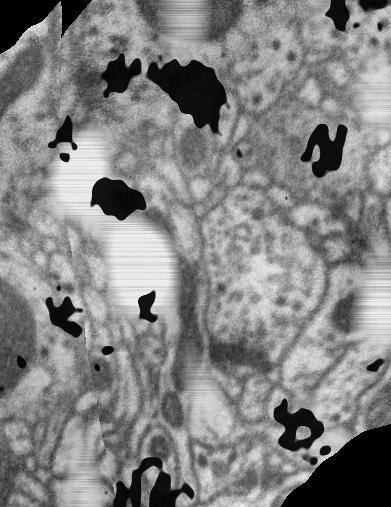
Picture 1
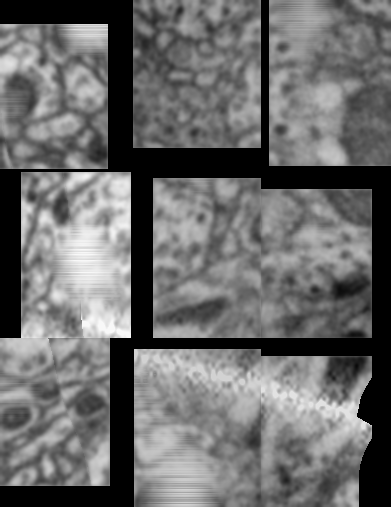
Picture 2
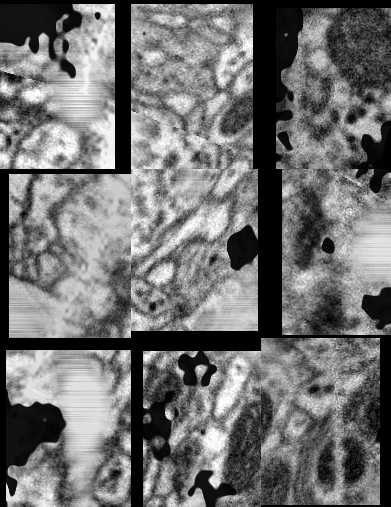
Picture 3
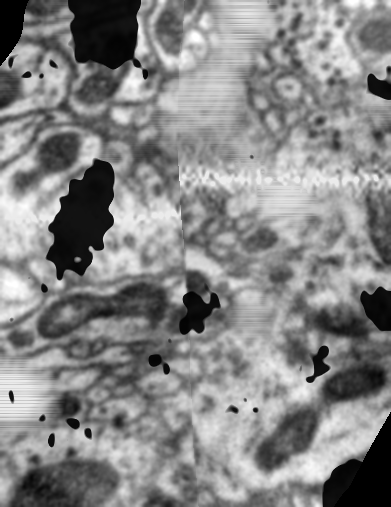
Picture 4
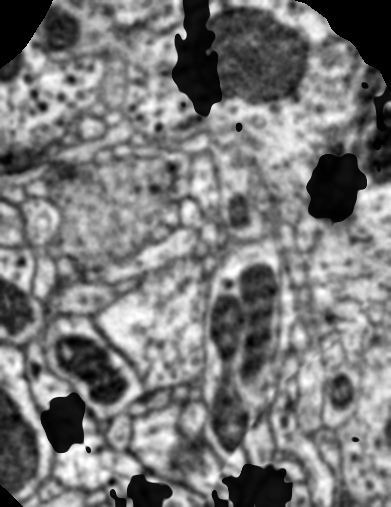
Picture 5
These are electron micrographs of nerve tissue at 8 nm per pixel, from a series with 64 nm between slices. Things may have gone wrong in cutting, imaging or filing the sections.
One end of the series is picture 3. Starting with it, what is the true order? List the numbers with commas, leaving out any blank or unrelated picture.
3, 2, 1, 4, 5

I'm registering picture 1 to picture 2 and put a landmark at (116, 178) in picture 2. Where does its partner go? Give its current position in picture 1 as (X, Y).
(314, 256)

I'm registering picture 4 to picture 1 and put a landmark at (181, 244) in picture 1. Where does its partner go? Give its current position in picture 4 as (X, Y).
(175, 298)

